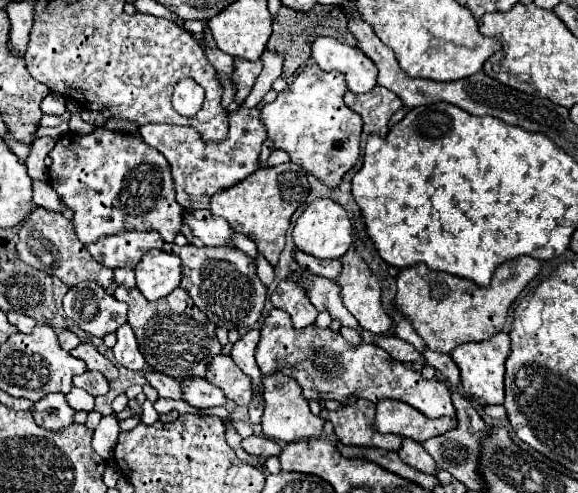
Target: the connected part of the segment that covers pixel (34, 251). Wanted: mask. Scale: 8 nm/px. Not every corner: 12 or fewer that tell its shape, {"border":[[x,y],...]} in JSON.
{"border":[[37,207],[17,243],[19,259],[67,287],[113,283],[63,213]]}

